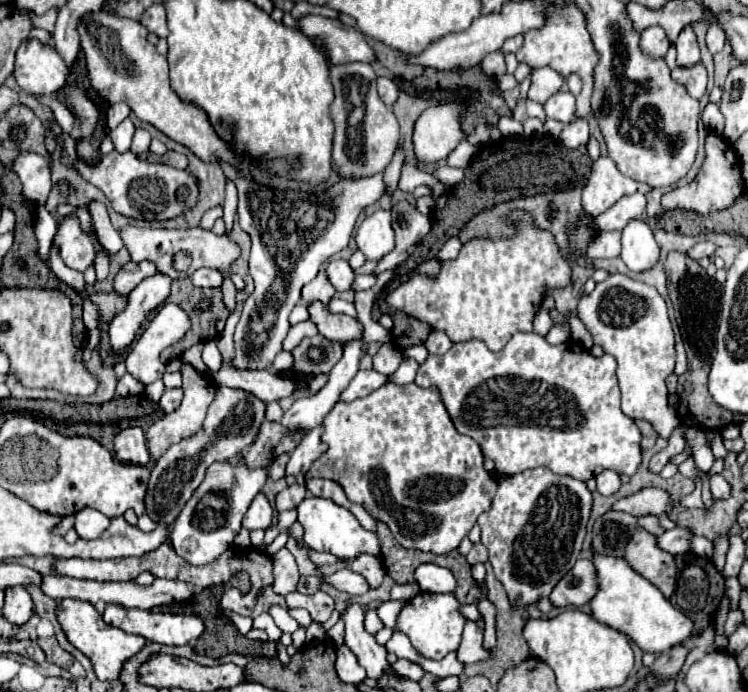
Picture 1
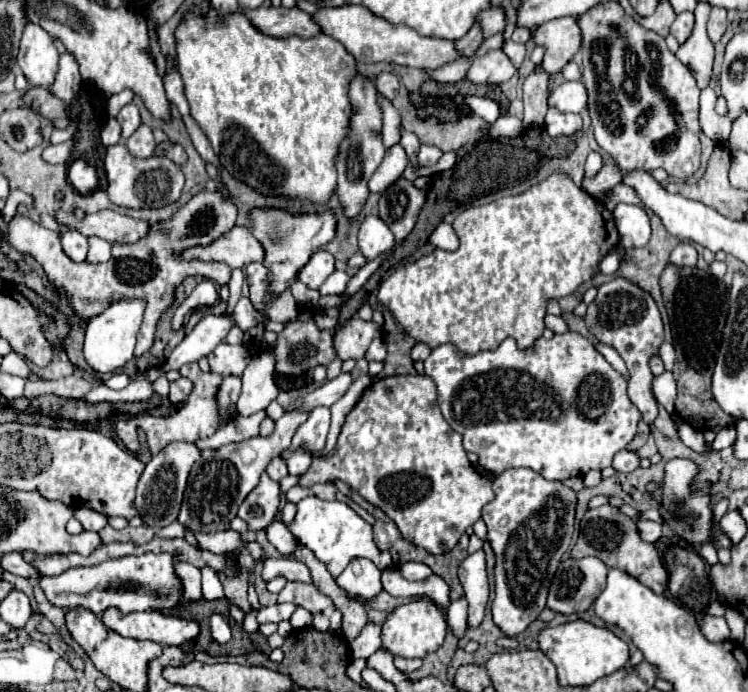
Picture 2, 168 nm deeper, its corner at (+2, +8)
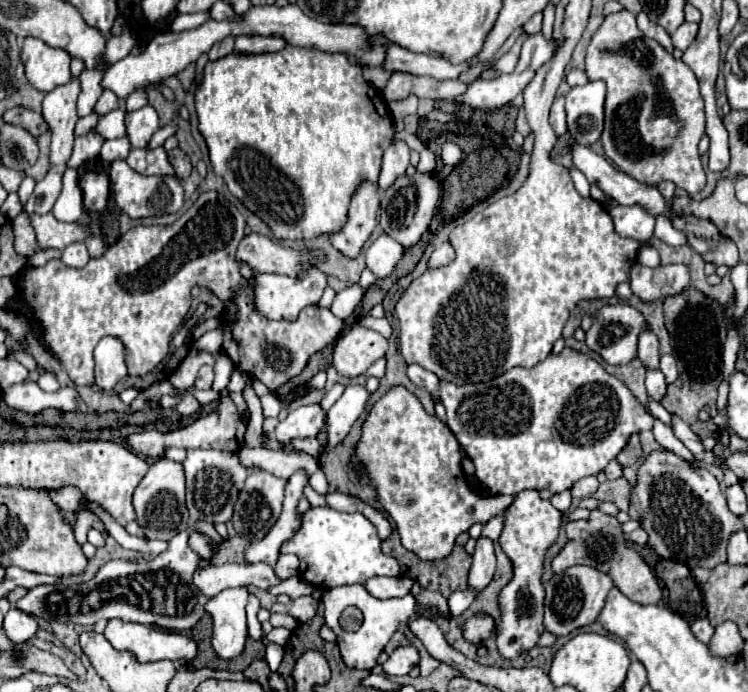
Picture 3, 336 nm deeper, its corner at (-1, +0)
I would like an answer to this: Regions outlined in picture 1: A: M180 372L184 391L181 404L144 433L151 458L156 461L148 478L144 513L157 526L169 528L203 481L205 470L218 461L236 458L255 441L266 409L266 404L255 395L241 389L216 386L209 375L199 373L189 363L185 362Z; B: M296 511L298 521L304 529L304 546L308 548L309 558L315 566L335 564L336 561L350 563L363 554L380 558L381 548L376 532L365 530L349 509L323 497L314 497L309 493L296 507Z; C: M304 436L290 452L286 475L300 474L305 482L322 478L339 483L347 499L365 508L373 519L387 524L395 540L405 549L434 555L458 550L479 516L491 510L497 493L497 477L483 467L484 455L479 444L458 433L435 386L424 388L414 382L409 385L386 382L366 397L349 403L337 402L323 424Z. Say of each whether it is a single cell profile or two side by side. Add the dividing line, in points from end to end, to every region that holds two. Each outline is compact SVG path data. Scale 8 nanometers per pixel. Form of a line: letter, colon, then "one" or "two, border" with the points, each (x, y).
A: two, border (218, 386), (213, 399), (207, 407), (199, 430), (194, 435), (173, 444), (155, 460)
B: two, border (309, 550), (329, 552), (337, 560)
C: two, border (323, 424), (320, 439), (327, 448), (310, 465), (305, 475)

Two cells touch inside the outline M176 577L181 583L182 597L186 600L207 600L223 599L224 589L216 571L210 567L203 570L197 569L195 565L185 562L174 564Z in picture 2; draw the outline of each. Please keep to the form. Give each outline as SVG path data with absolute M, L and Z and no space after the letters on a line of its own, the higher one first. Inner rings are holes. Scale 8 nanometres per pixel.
M185 562L174 564L176 577L181 583L182 597L186 600L198 600L202 595L202 573L195 565Z
M204 567L202 573L202 595L207 600L223 599L224 589L216 571L210 567Z

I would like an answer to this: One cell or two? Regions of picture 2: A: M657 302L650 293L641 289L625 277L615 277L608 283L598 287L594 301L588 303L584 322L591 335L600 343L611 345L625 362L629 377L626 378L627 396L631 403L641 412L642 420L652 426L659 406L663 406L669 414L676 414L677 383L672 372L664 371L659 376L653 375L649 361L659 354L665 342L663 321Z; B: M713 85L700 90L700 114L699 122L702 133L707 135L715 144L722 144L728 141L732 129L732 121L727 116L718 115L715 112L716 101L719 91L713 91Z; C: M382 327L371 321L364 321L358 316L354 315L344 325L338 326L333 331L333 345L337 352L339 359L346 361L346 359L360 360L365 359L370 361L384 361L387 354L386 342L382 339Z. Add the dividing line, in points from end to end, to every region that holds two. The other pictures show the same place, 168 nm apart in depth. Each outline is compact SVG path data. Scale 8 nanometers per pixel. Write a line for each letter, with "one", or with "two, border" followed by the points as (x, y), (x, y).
A: two, border (656, 377), (652, 381), (652, 392), (658, 406)
B: one
C: two, border (380, 335), (375, 336), (370, 341), (364, 356)

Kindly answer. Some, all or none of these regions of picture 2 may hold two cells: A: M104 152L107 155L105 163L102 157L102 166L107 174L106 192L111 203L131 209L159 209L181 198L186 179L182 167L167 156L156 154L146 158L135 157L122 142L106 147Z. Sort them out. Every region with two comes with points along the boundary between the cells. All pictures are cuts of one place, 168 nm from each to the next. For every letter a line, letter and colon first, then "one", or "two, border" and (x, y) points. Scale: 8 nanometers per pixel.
A: one

